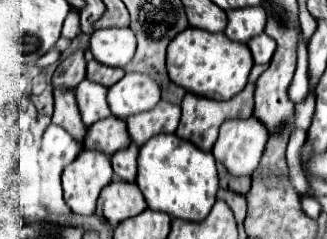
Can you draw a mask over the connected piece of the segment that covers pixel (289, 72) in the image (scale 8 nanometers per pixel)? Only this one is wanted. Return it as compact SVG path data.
M268 18L266 34L270 38L274 38L274 42L278 46L276 46L276 52L272 56L272 62L270 62L268 70L256 82L256 110L254 110L254 116L260 118L268 128L274 128L274 126L280 126L286 120L290 120L292 114L294 114L294 102L288 98L288 86L290 86L294 70L296 70L296 50L298 50L300 30L284 30L284 26L276 26L276 22L272 22L272 18Z

